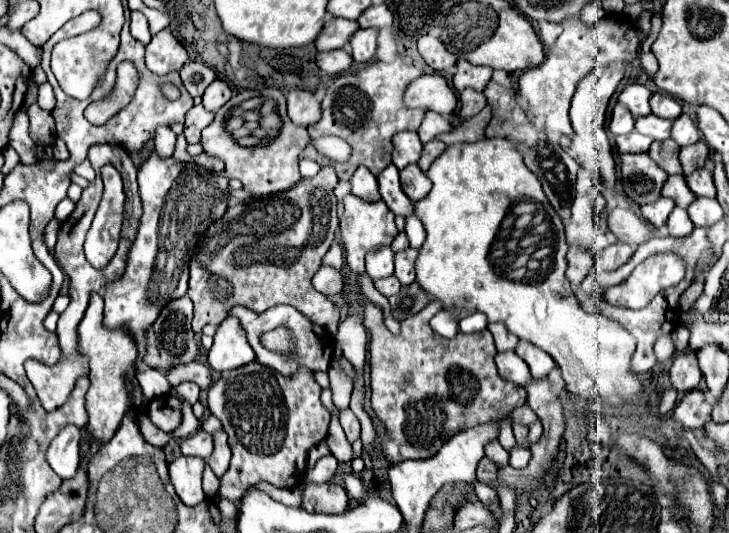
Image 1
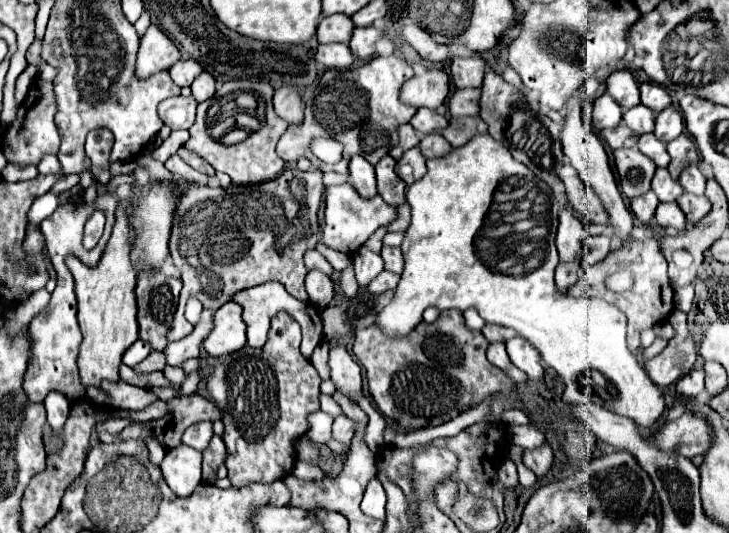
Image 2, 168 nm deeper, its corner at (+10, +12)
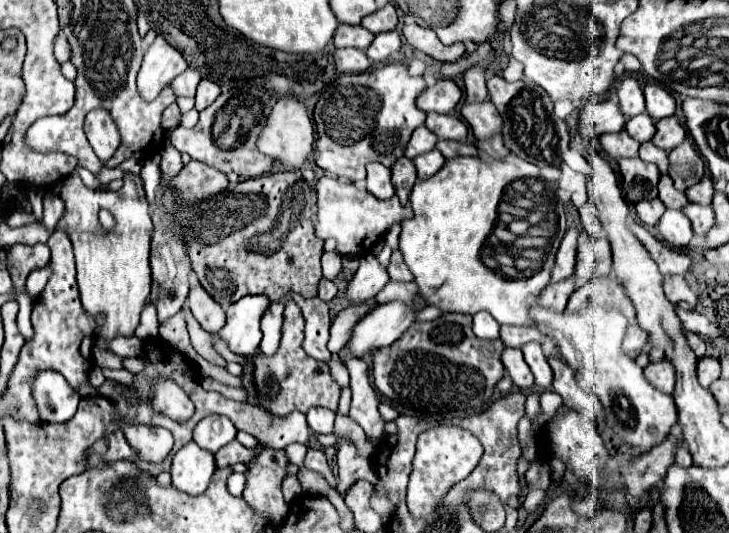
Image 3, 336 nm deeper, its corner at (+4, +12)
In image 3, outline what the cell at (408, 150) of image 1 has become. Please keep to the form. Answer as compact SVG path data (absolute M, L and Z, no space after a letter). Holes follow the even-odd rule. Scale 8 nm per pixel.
M420 126L420 128L416 128L416 130L412 132L412 138L410 138L408 146L406 146L404 156L412 160L412 158L416 158L418 154L430 152L434 146L436 146L436 134L432 134L426 126Z

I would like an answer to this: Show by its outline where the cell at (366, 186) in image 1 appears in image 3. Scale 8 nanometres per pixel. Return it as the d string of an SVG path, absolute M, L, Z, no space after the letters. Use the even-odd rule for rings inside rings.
M370 162L366 164L366 170L368 170L368 192L370 194L374 194L378 200L386 200L394 196L394 186L390 182L390 168L378 162Z

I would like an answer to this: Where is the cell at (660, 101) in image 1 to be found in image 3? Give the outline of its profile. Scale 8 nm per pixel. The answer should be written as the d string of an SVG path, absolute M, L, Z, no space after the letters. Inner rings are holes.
M649 82L644 88L646 112L658 122L660 118L672 116L676 110L676 100L671 93L660 83Z

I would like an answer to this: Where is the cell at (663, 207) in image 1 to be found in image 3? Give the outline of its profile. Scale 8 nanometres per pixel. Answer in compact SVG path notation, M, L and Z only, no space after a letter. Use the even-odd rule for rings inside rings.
M654 198L654 200L642 200L642 202L638 202L634 208L636 208L636 214L638 214L640 222L642 222L644 226L648 226L648 228L656 226L656 222L660 220L660 216L662 216L664 210L666 210L660 198Z

